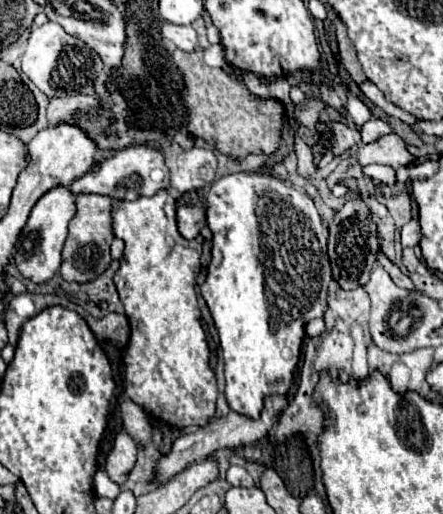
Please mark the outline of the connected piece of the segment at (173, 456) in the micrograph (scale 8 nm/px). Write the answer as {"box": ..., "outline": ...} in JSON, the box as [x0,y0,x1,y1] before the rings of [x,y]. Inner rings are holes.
{"box":[158,397,288,481],"outline":[[[266,397],[266,403],[264,403],[264,411],[260,415],[260,419],[248,419],[244,415],[238,415],[234,411],[230,411],[226,417],[220,417],[220,419],[212,419],[206,427],[200,427],[198,431],[194,433],[184,433],[180,435],[174,445],[172,445],[172,451],[162,457],[158,461],[158,479],[160,481],[168,481],[170,477],[174,477],[176,473],[180,473],[182,469],[186,469],[188,465],[200,461],[200,459],[206,459],[208,455],[212,455],[214,451],[218,449],[224,449],[224,447],[240,447],[240,445],[248,445],[248,443],[254,443],[258,439],[262,439],[270,429],[272,429],[272,423],[274,423],[274,415],[276,413],[282,413],[286,409],[288,401],[286,397]]]}

